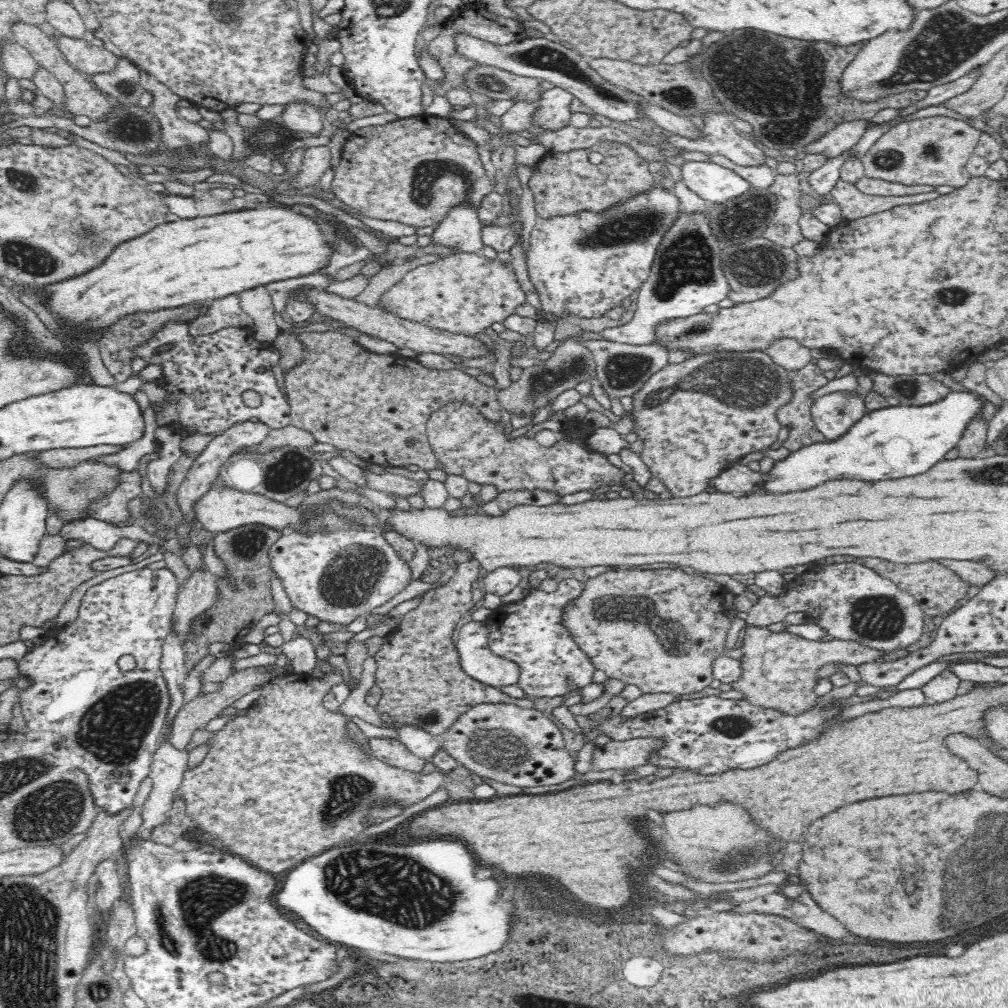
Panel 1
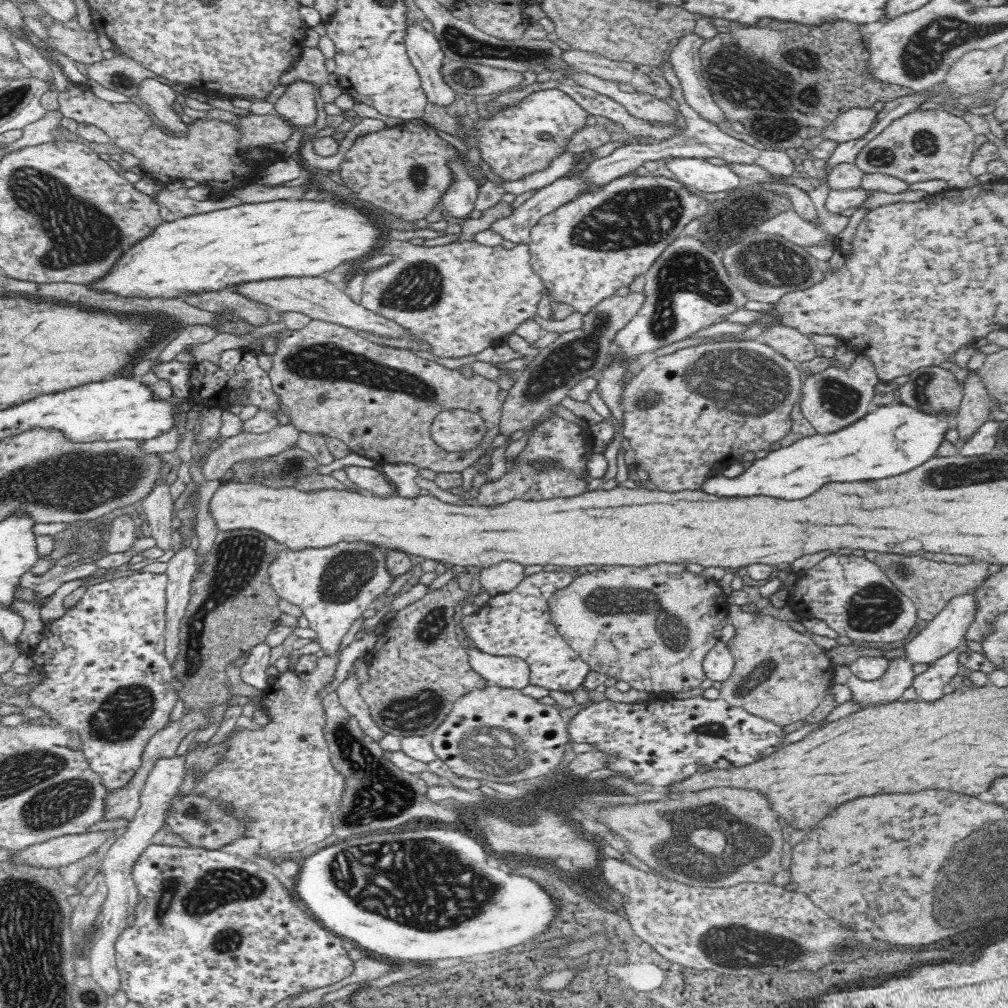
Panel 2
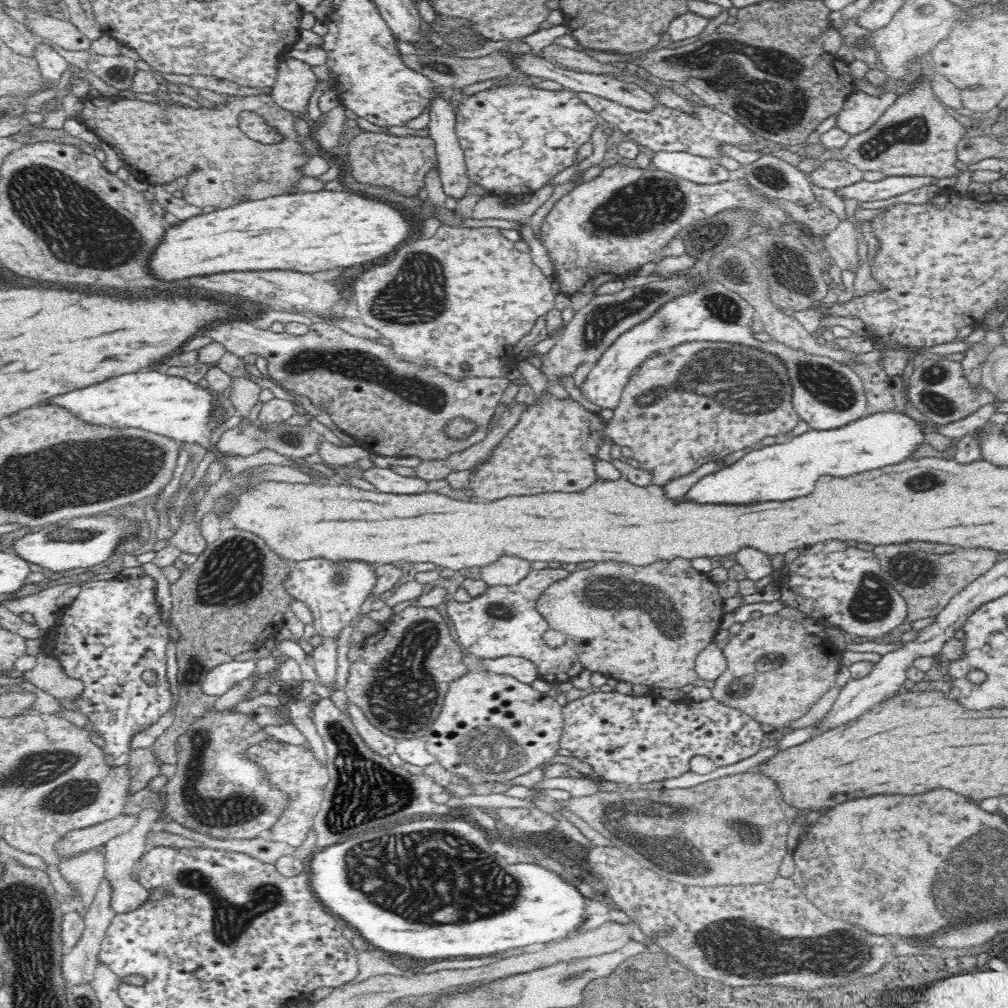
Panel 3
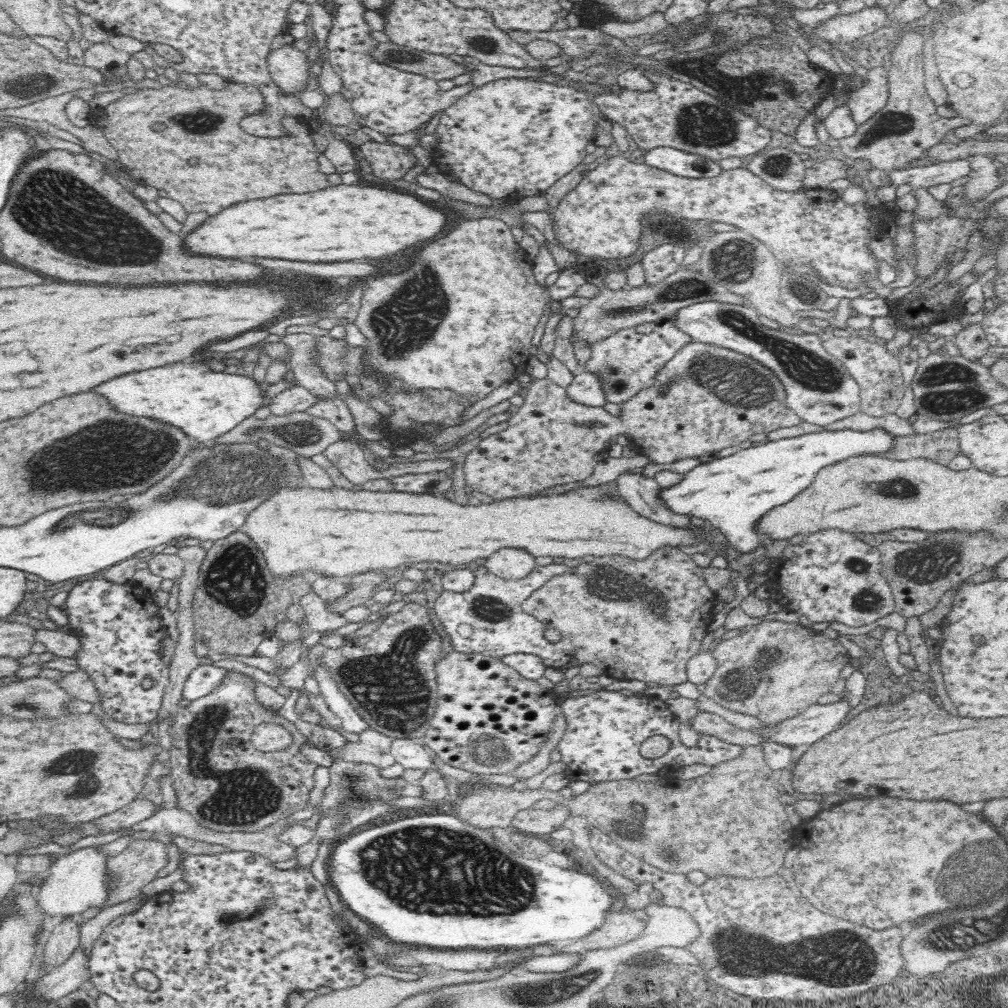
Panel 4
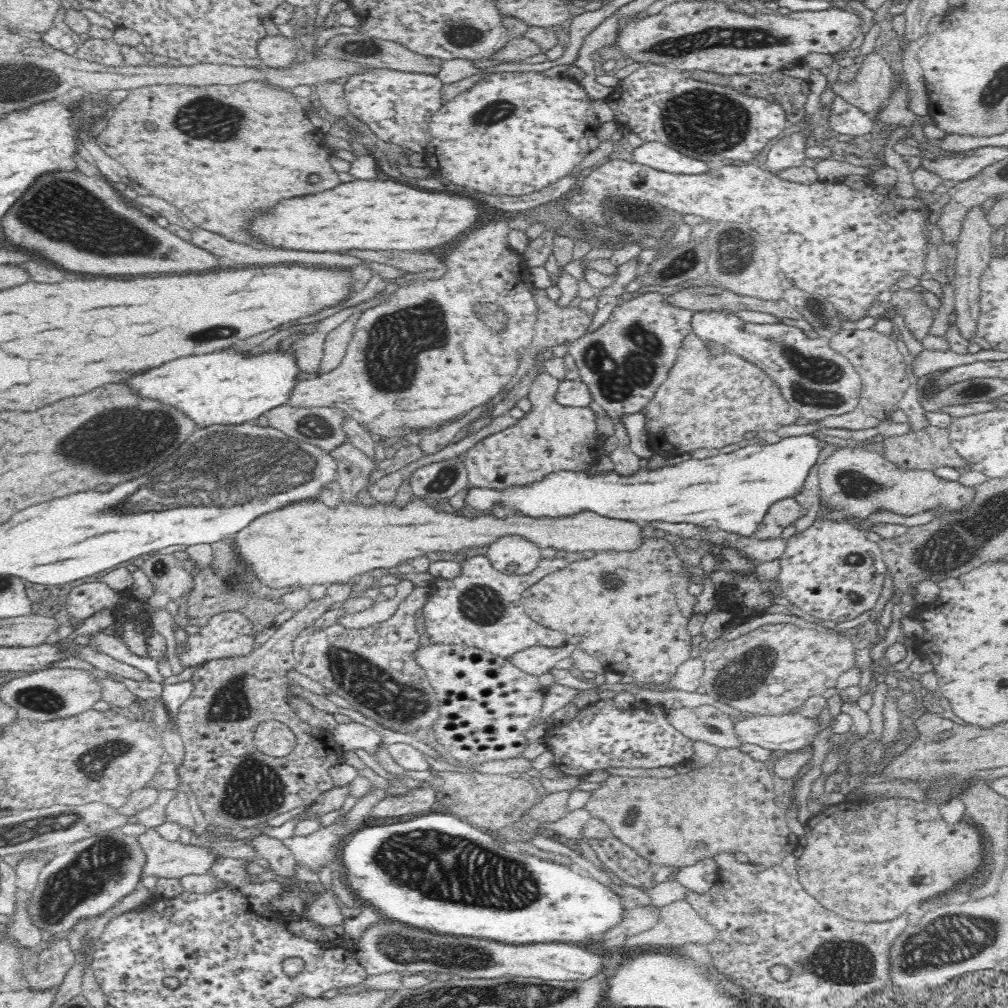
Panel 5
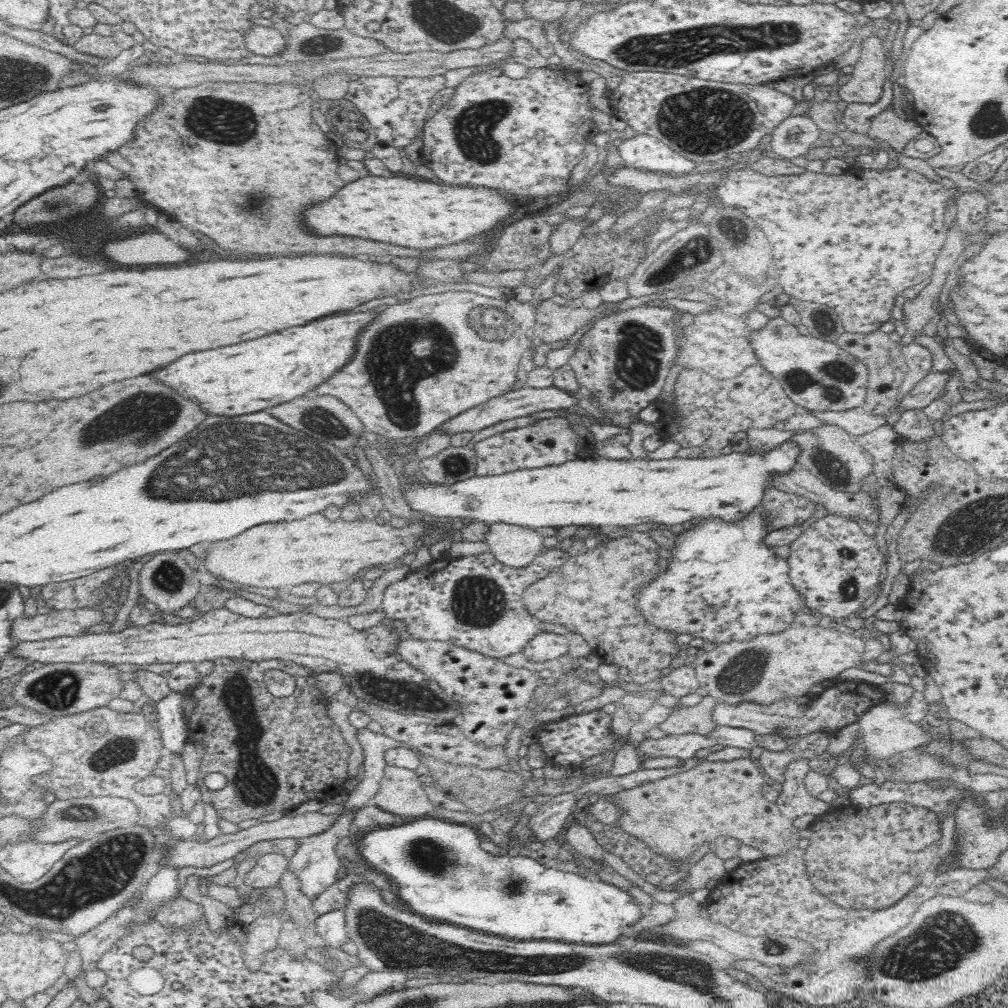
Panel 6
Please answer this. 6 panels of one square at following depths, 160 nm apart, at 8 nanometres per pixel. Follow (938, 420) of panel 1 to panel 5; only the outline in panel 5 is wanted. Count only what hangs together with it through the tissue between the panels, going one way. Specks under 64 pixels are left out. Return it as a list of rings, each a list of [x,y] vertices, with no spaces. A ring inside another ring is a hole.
[[[803,435],[784,438],[781,442],[768,445],[752,443],[743,444],[735,451],[719,452],[704,459],[688,459],[676,466],[662,466],[656,470],[640,468],[632,476],[618,476],[618,472],[606,472],[606,470],[556,470],[546,474],[540,480],[526,482],[526,484],[512,485],[502,490],[495,488],[482,488],[469,485],[466,488],[466,504],[474,506],[476,510],[490,512],[498,502],[504,506],[512,506],[510,510],[516,510],[524,516],[532,518],[560,518],[570,516],[582,510],[592,510],[600,516],[614,518],[614,520],[632,520],[632,522],[692,522],[698,526],[716,526],[720,530],[733,532],[740,536],[753,536],[756,526],[762,522],[768,508],[782,500],[782,498],[794,497],[802,490],[808,470],[816,464],[818,452],[823,447],[822,442],[814,436]]]

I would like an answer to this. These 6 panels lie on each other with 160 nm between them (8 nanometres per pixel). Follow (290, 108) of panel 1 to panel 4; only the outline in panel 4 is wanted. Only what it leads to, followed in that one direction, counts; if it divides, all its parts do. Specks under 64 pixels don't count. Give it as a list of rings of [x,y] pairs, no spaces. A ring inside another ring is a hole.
[[[290,43],[284,44],[268,52],[266,63],[271,77],[283,92],[299,95],[305,90],[306,80],[311,73],[304,51]]]

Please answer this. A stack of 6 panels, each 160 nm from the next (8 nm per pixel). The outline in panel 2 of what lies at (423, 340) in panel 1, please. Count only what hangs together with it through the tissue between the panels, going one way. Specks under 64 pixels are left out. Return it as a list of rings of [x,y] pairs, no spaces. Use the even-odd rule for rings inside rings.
[[[285,277],[262,281],[242,282],[234,286],[236,292],[249,300],[256,301],[266,307],[272,307],[280,313],[302,313],[311,320],[326,321],[345,326],[346,328],[366,330],[384,338],[404,338],[406,329],[397,325],[352,301],[342,290],[341,285],[332,284],[321,277]]]

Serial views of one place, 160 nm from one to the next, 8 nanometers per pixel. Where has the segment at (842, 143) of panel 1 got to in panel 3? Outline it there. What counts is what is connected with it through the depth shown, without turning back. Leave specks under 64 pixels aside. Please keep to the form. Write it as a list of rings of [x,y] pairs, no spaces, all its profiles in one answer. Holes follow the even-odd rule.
[[[854,90],[846,96],[838,112],[837,127],[850,135],[868,130],[896,100],[891,91],[881,91],[878,96]]]

